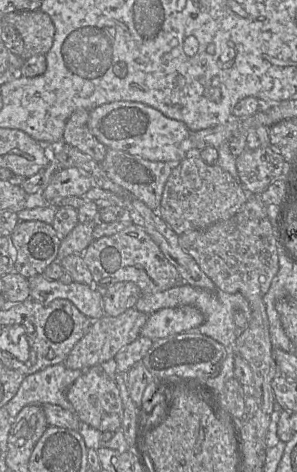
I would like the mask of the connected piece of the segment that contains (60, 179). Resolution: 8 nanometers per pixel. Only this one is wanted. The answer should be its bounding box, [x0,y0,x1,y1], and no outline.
[42,167,93,202]

